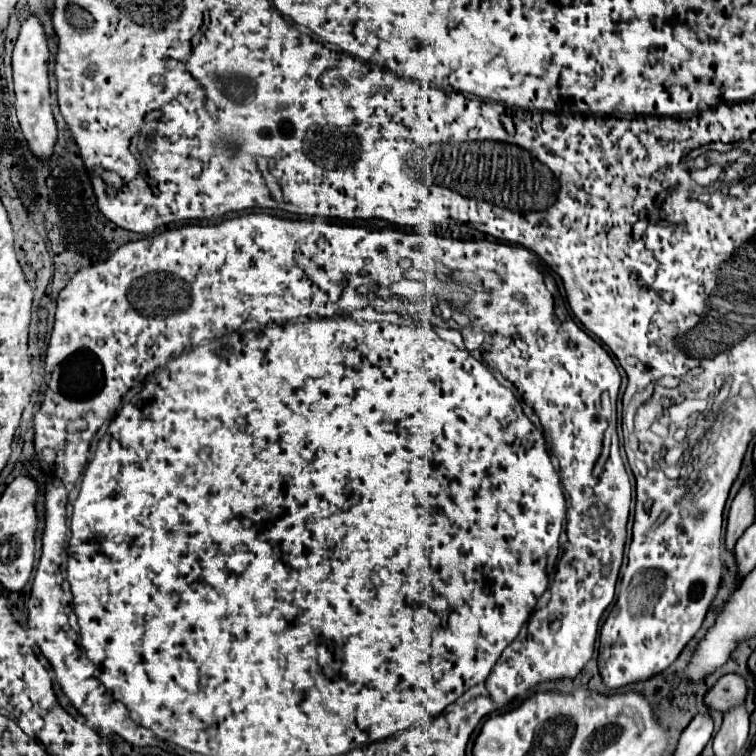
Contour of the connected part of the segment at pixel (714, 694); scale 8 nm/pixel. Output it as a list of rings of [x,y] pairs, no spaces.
[[[723,675],[705,693],[703,703],[705,703],[707,709],[725,713],[729,707],[743,703],[745,695],[747,695],[747,685],[745,685],[745,681],[741,677],[737,677],[737,675]]]

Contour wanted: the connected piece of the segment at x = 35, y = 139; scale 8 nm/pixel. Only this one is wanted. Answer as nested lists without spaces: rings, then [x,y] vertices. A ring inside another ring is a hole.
[[[29,17],[19,33],[19,39],[13,49],[13,85],[15,85],[15,109],[21,131],[29,145],[29,151],[43,163],[47,163],[53,155],[53,147],[57,141],[57,127],[51,113],[49,103],[49,73],[47,73],[49,47],[43,25],[37,17]]]

